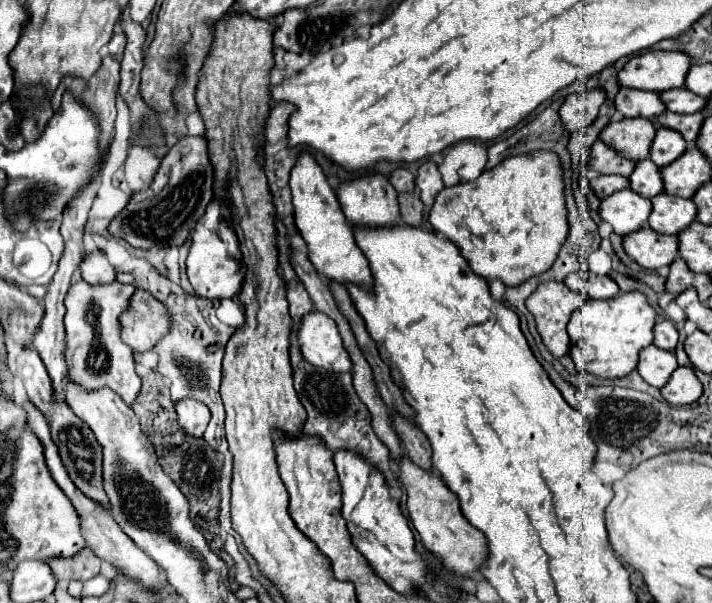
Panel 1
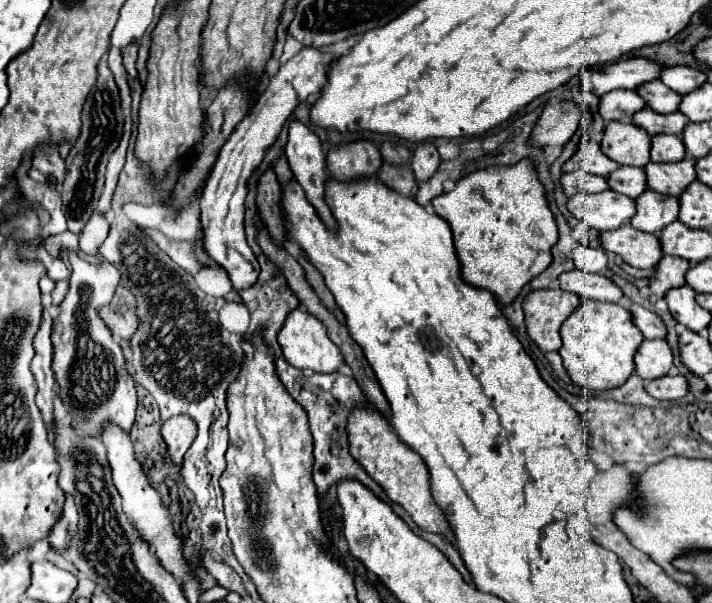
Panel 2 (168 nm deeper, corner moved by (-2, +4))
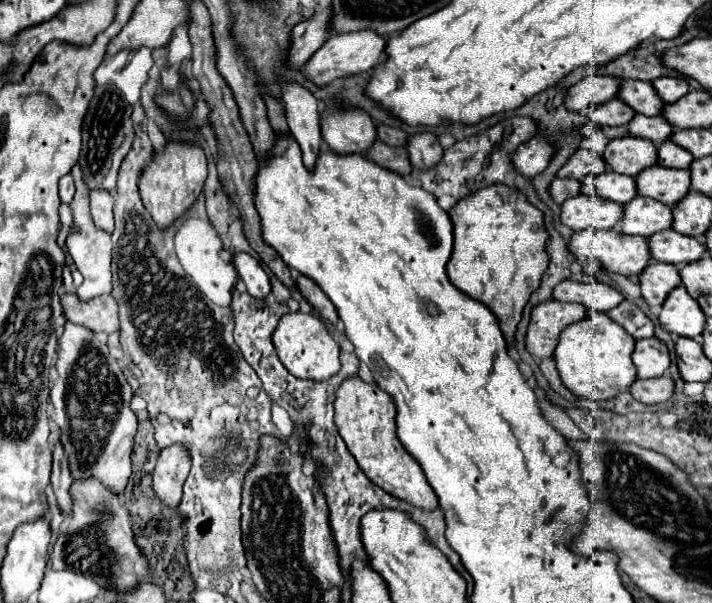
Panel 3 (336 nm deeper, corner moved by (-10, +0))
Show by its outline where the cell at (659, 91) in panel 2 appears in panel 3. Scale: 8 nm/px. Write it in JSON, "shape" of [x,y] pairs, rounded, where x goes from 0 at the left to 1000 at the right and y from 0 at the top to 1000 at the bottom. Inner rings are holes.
{"shape":[[[872,133],[867,163],[886,176],[892,186],[909,192],[923,192],[934,176],[934,169],[923,159],[920,146],[912,136],[900,133]]]}

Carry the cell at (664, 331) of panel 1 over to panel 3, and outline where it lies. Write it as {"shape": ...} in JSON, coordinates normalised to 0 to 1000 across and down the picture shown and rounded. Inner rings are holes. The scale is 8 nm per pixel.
{"shape":[[[875,498],[869,507],[864,507],[858,517],[850,517],[861,534],[875,541],[892,564],[917,557],[917,537],[914,531],[883,498]]]}

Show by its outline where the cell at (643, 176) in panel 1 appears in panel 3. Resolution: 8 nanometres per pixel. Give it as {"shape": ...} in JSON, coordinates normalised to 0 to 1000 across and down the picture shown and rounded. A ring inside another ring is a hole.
{"shape":[[[861,282],[819,299],[816,318],[827,325],[844,325],[847,332],[858,332],[869,338],[881,338],[895,325],[892,295],[878,289],[864,289]]]}

